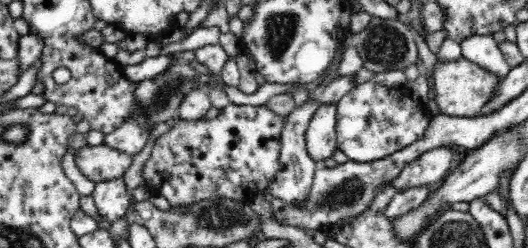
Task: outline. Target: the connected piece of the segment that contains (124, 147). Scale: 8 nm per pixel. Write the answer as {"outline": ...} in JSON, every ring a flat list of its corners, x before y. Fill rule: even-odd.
{"outline":[[134,119,124,121,114,132,105,134,102,143,107,148,114,148,128,155,139,153,148,142,148,133]]}

